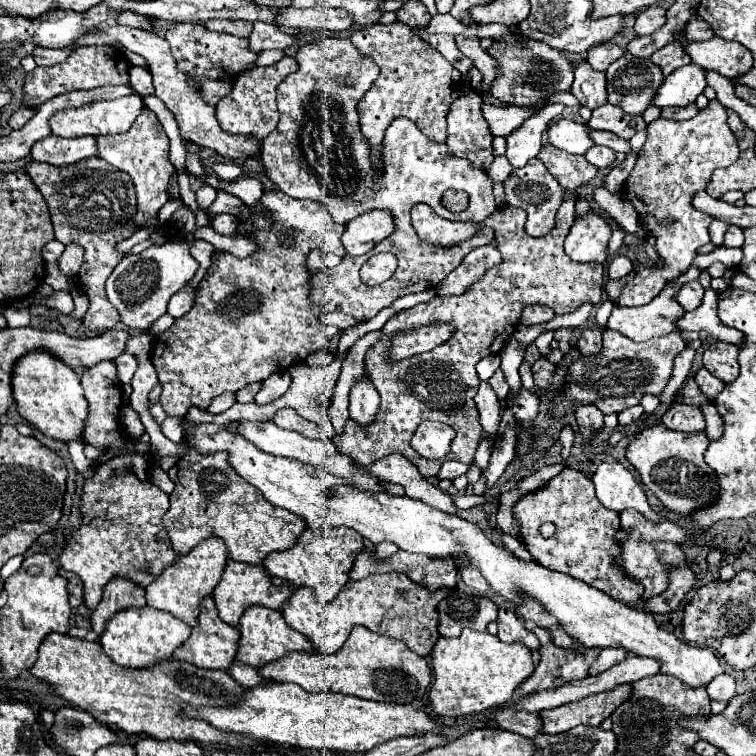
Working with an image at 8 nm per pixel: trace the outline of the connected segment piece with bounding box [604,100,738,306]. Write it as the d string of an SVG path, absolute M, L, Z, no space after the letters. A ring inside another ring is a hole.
M712 100L696 118L676 122L656 118L648 124L648 140L638 156L638 162L624 184L624 196L634 204L640 216L672 218L674 224L658 226L652 230L656 236L656 252L662 264L650 266L638 260L633 261L633 269L624 278L608 280L604 286L608 298L618 306L644 306L662 292L662 288L682 276L696 258L696 248L710 242L708 226L712 218L692 208L692 196L704 190L716 168L730 166L738 160L736 136L726 124L726 108ZM644 290L646 292L644 292Z

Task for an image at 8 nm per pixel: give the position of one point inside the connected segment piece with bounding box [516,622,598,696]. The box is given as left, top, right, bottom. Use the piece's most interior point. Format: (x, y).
(558, 666)

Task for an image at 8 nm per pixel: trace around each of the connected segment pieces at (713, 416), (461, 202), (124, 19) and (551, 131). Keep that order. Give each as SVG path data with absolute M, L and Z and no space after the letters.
M714 404L702 406L702 414L706 418L706 436L710 440L718 440L720 434L722 434L722 430L724 430L724 424L722 424L722 418L720 418L716 406Z
M446 190L446 192L442 194L442 204L444 204L450 212L461 212L467 207L468 195L462 190Z
M120 12L120 16L116 16L116 22L122 24L122 26L150 30L150 20L146 16L142 16L142 14L134 14L134 12Z
M558 120L548 128L548 144L566 150L570 154L586 154L588 148L592 148L596 142L588 136L590 128L584 124L576 124L570 120Z

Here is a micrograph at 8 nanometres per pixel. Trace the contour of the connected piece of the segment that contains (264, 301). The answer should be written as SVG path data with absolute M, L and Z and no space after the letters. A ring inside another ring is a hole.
M280 190L264 192L260 204L252 206L250 212L268 212L266 216L272 224L270 228L258 228L250 220L240 220L238 232L250 235L258 246L256 254L248 258L236 258L226 252L214 252L212 268L206 272L206 278L198 284L196 302L192 310L182 318L176 318L174 324L166 332L162 332L162 336L154 338L152 364L162 384L160 404L168 416L182 418L188 414L192 406L206 410L218 394L238 392L240 388L252 382L266 380L274 372L302 364L306 356L322 350L328 344L328 338L322 332L320 308L316 308L310 302L310 276L306 272L306 254L318 248L322 250L322 254L334 252L338 256L344 256L346 250L340 242L344 226L336 224L320 202L288 198ZM284 236L292 238L292 244L288 248L284 246Z

